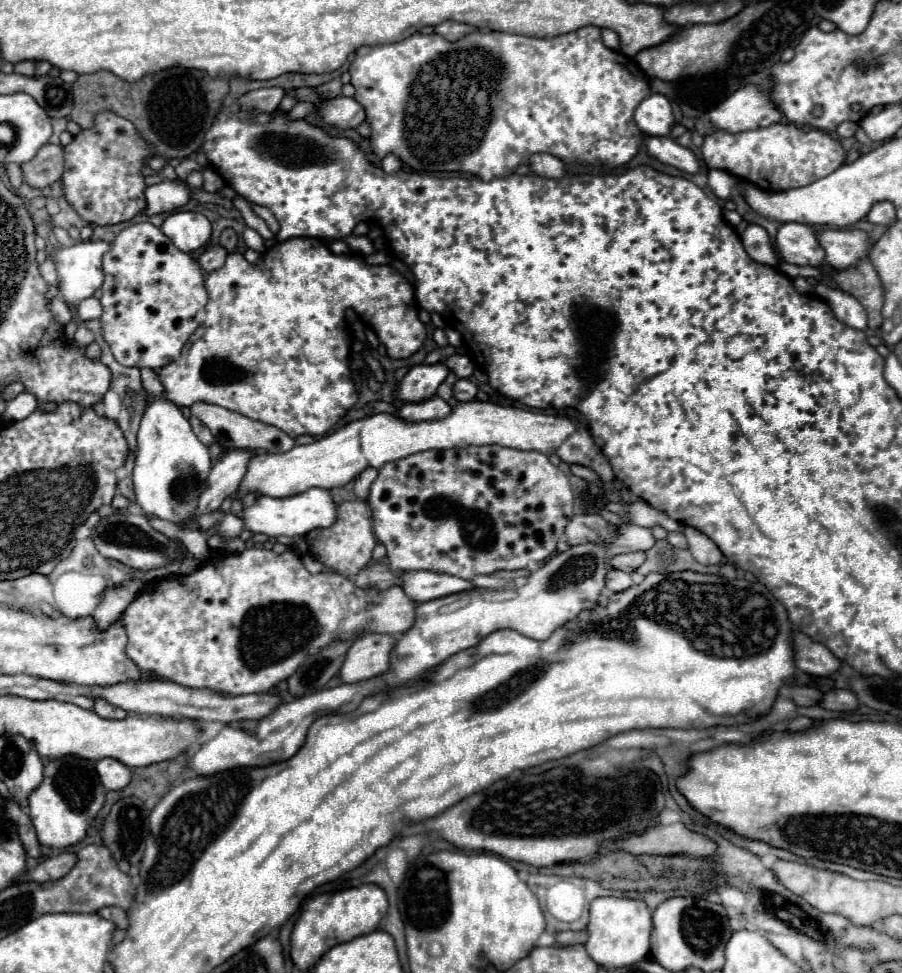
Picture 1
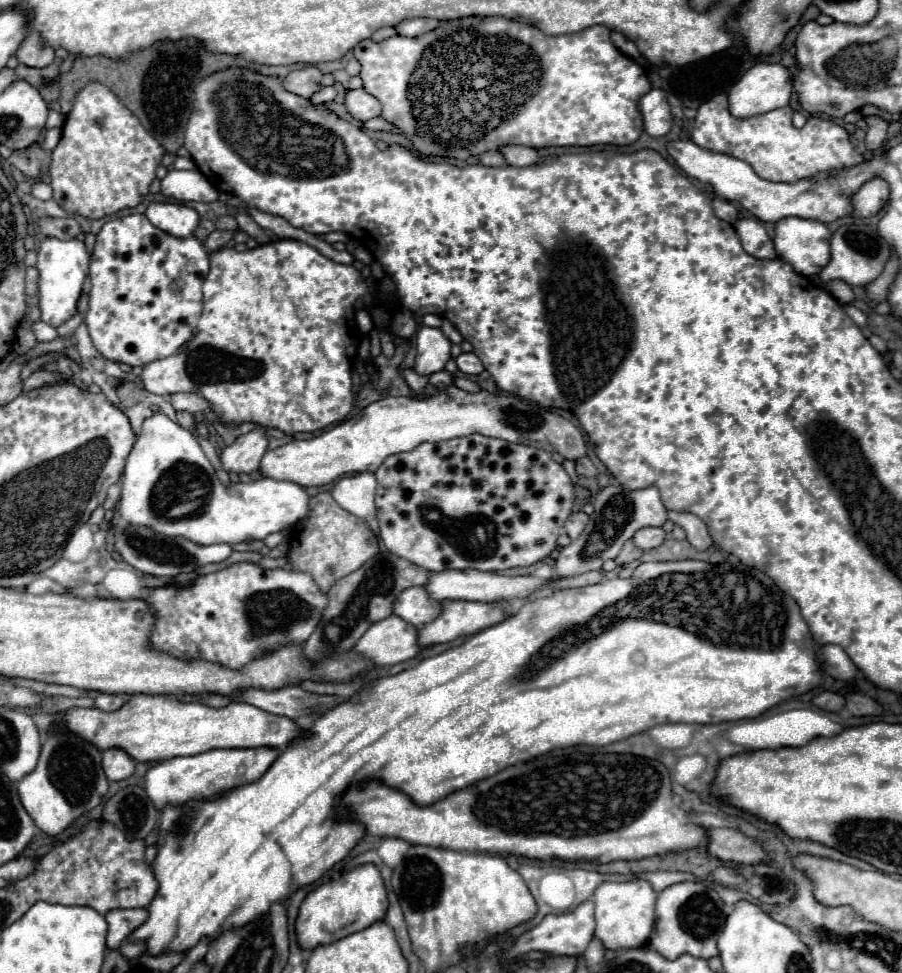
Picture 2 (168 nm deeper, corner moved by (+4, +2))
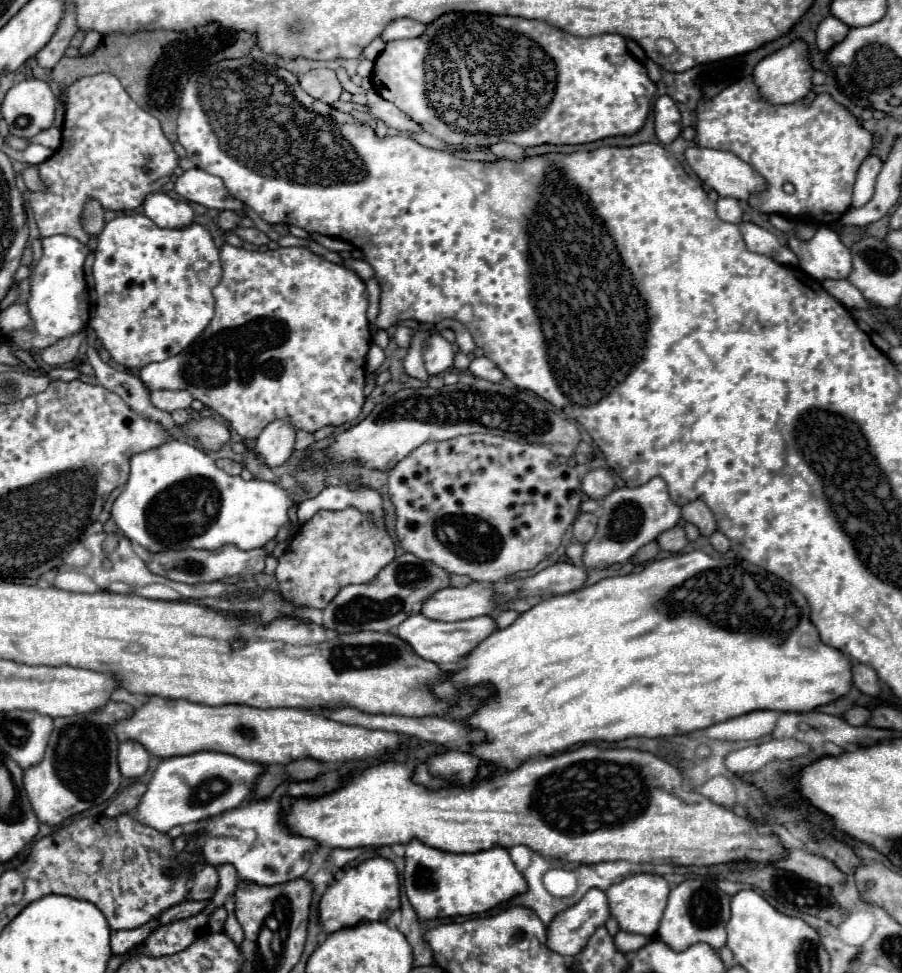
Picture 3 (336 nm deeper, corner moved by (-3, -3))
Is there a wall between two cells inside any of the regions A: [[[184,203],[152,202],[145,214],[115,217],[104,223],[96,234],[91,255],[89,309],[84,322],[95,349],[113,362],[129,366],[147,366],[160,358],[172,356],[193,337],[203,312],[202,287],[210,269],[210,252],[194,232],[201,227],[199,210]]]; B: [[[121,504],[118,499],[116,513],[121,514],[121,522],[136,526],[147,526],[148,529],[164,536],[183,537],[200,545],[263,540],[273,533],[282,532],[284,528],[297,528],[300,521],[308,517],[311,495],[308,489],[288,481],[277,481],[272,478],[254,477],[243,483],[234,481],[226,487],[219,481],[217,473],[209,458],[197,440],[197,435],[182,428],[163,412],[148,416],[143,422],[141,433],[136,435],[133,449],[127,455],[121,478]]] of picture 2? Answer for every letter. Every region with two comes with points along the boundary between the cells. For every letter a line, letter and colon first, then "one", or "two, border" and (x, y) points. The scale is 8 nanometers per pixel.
A: two, border (145, 214), (156, 227), (176, 237), (184, 238), (194, 235)
B: one

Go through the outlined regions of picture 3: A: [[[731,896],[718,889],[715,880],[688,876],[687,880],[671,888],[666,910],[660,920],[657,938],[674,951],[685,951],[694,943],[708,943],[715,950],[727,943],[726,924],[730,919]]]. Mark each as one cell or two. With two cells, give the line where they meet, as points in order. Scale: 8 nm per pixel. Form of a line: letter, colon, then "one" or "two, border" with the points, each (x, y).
A: one

